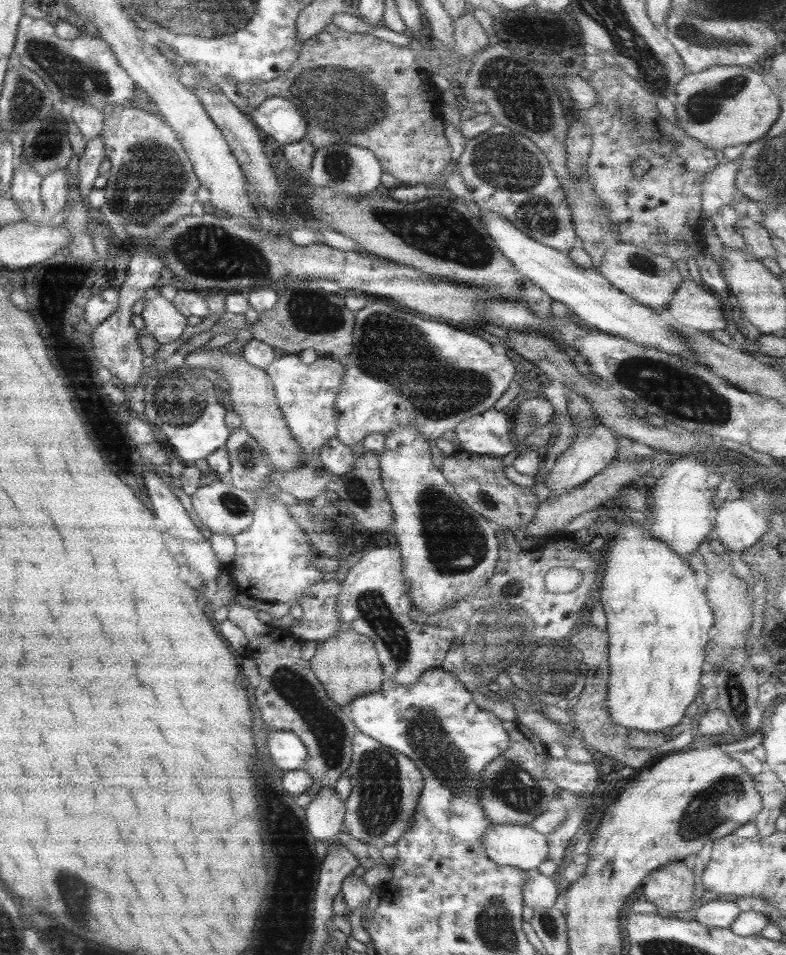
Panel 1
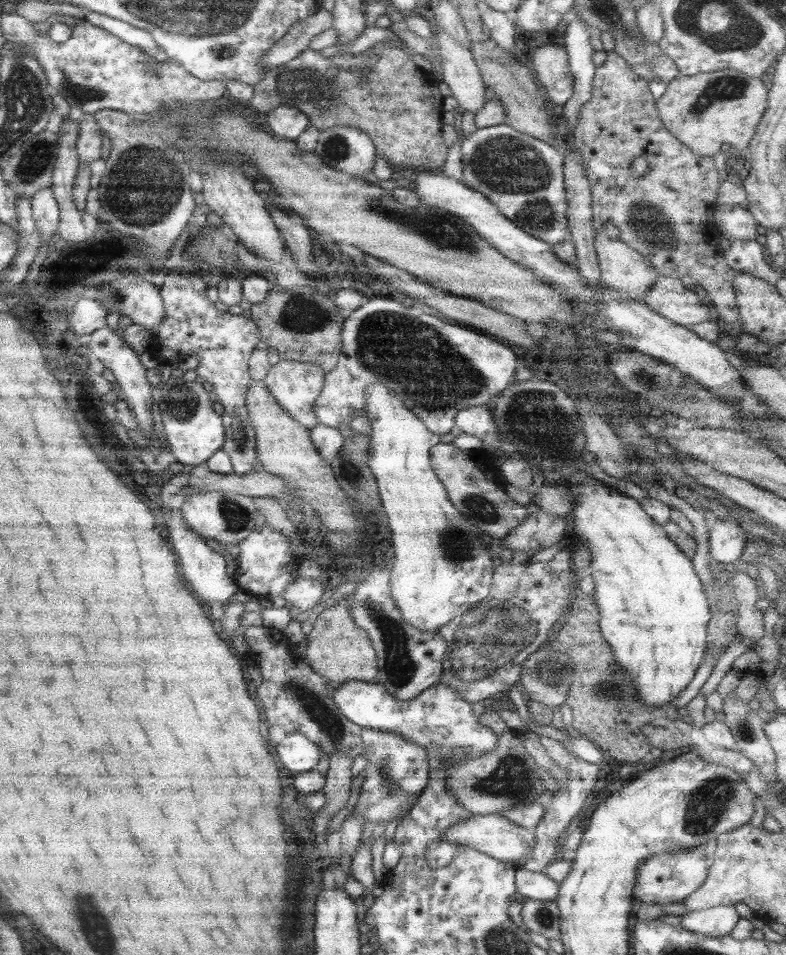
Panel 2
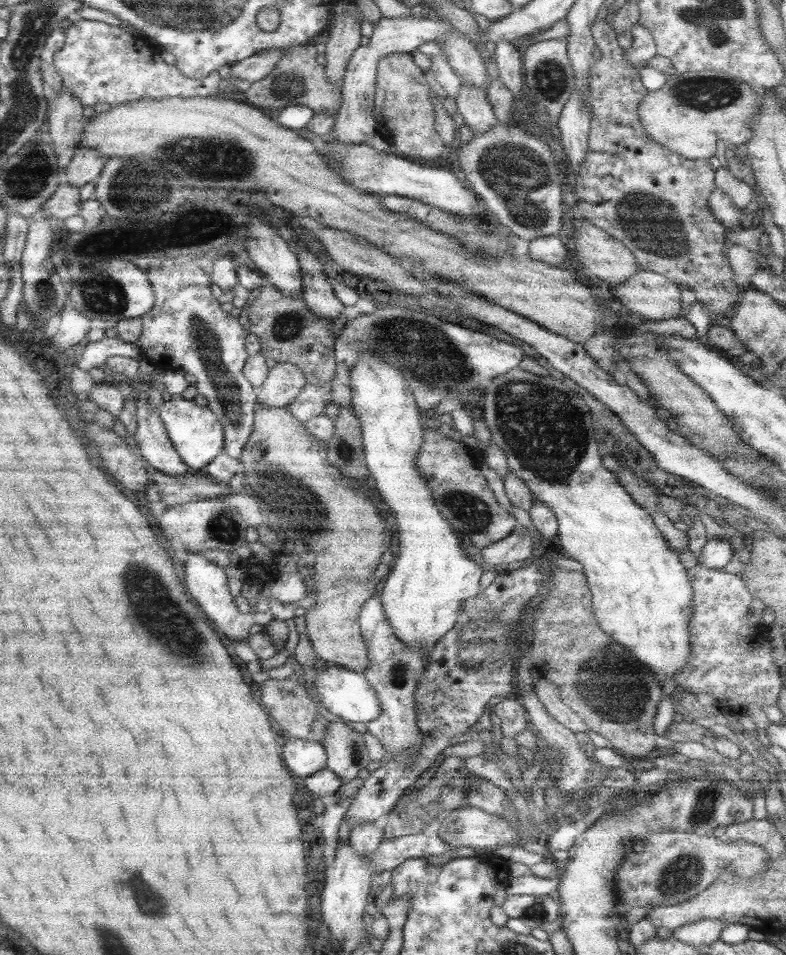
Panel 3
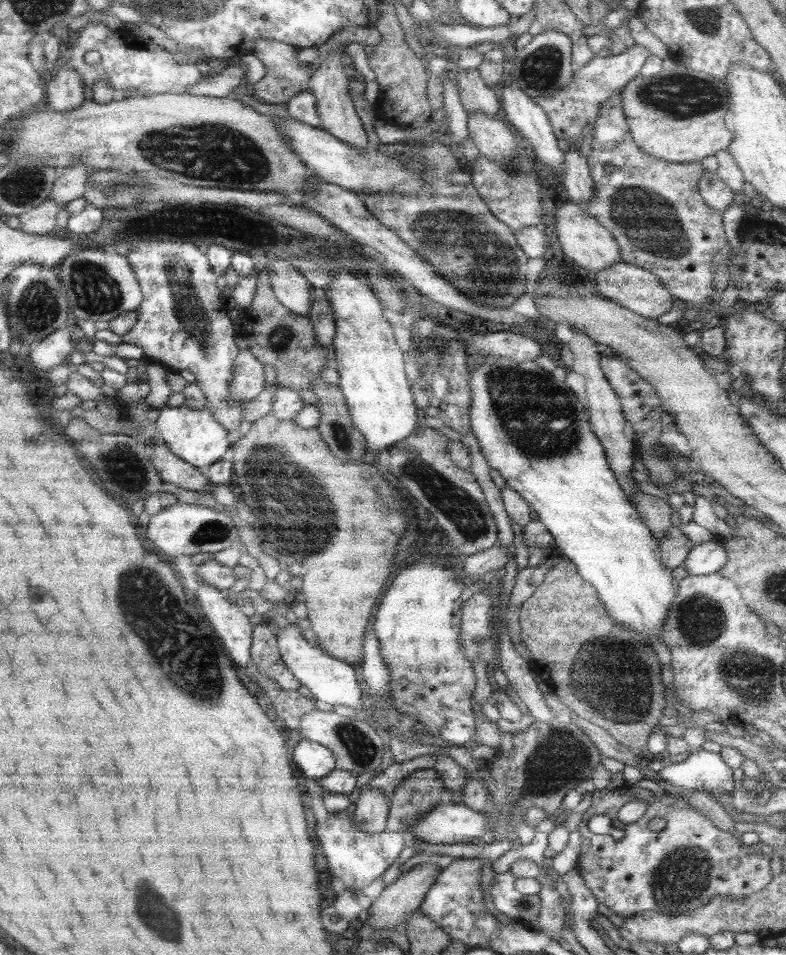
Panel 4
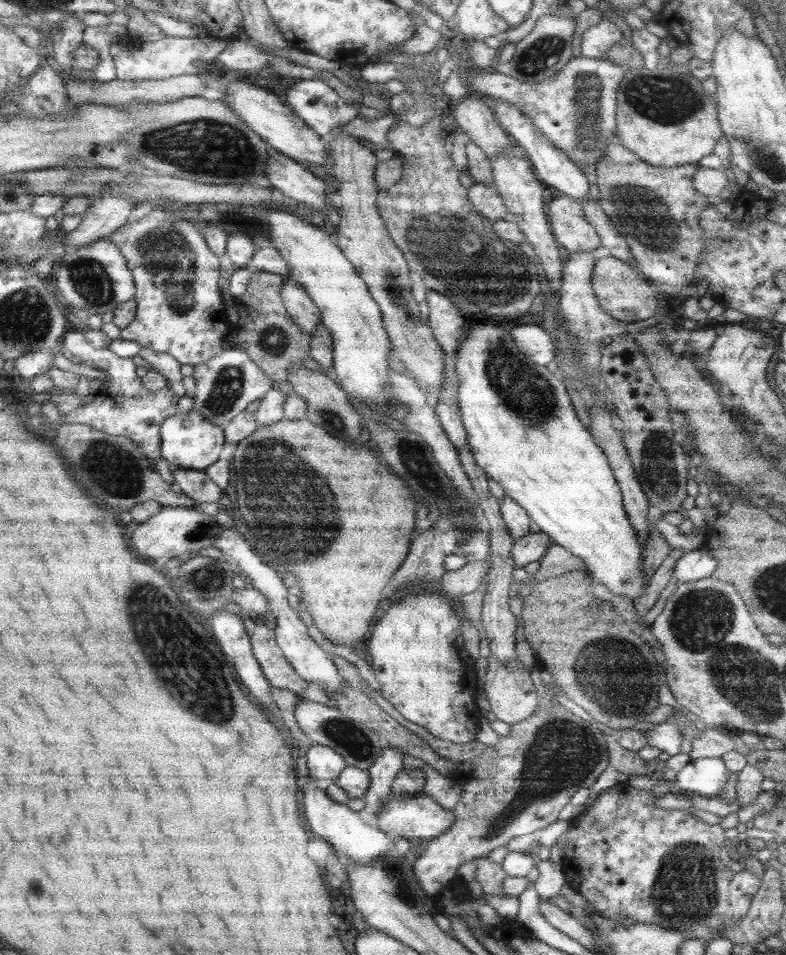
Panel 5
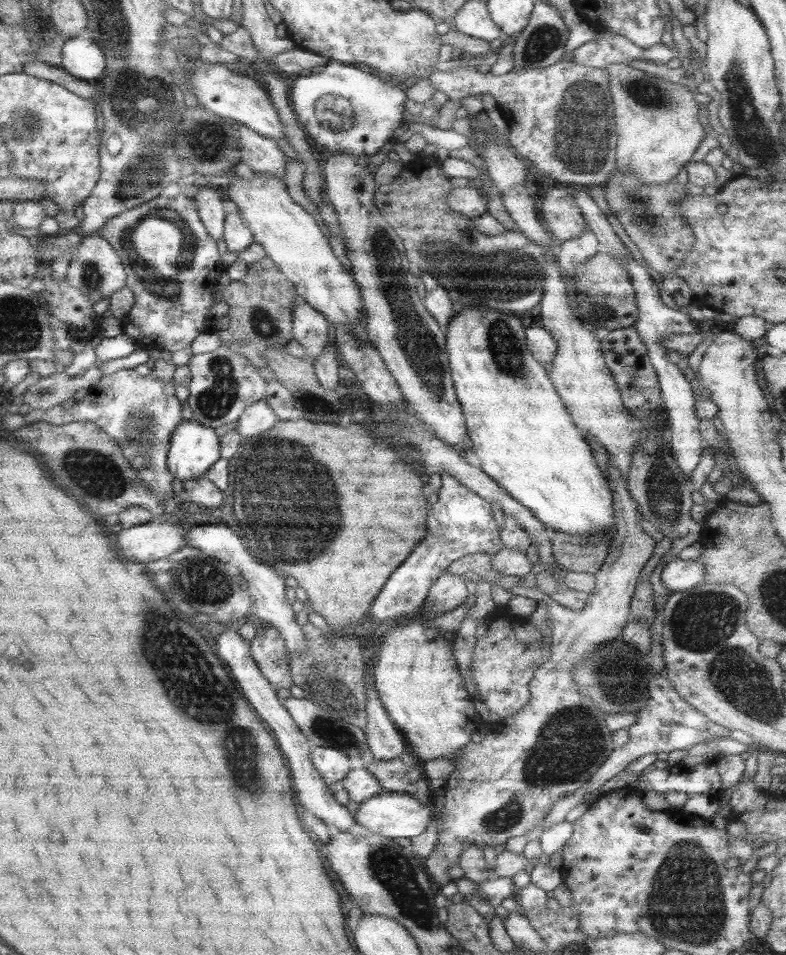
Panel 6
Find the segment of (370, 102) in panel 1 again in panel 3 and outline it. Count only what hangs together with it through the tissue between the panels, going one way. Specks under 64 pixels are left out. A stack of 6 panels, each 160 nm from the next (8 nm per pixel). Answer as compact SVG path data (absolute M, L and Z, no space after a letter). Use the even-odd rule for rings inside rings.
M311 43L282 49L275 66L263 79L250 83L243 91L245 103L255 108L280 110L291 105L310 108L313 113L333 113L340 105L340 92L334 84L329 84L323 65L315 61L317 55ZM391 53L380 58L376 64L374 83L374 109L372 113L376 134L384 138L388 144L393 144L395 152L408 160L428 162L445 156L444 144L434 129L433 103L429 95L431 90L423 78L423 71L411 61L410 53Z

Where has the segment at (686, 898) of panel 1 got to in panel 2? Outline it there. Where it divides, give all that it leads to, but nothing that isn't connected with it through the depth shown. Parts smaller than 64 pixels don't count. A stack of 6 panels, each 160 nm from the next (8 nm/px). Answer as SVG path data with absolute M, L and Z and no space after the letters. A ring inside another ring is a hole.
M702 846L691 847L682 851L667 851L648 856L638 864L632 898L644 905L664 906L683 902L700 884L707 874L707 858Z

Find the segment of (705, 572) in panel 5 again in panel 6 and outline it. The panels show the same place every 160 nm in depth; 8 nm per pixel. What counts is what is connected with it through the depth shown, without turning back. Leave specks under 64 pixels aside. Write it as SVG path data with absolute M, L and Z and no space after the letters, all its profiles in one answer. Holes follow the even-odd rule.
M674 559L667 562L660 573L660 581L670 593L683 592L703 584L702 563L698 560Z

